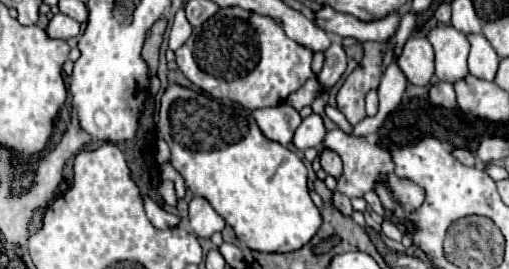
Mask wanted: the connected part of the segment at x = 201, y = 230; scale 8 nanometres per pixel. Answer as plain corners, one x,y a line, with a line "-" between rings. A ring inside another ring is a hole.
192,197
188,203
188,217
194,233
198,237
212,237
212,233
224,229
224,219
214,211
214,207
204,197

